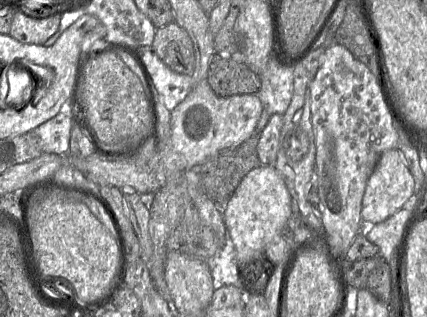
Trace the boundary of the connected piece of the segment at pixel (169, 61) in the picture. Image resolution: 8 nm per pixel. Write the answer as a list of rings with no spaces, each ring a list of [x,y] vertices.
[[[175,21],[156,29],[153,51],[173,71],[192,75],[195,70],[194,45],[188,32]]]

